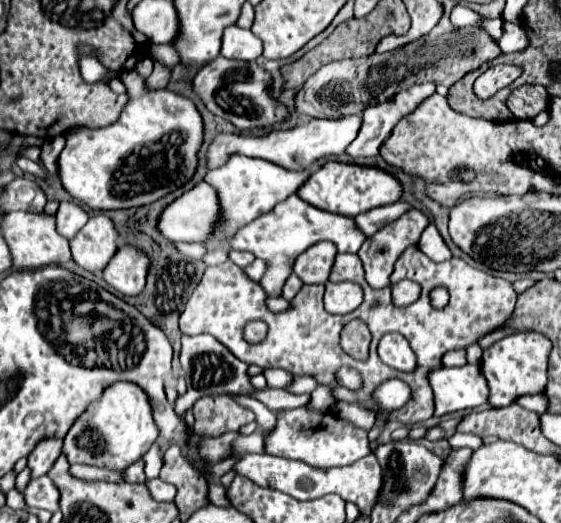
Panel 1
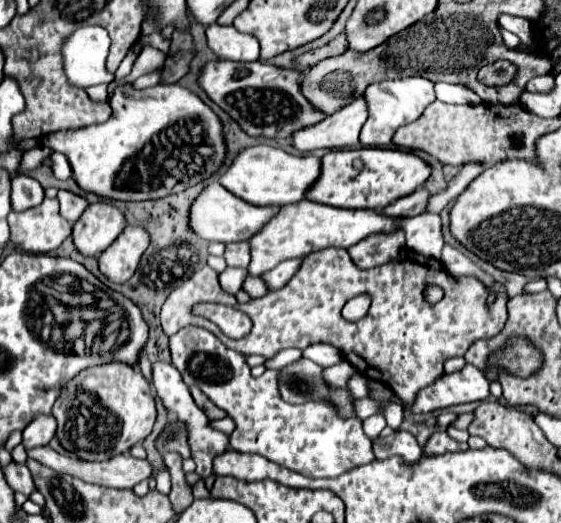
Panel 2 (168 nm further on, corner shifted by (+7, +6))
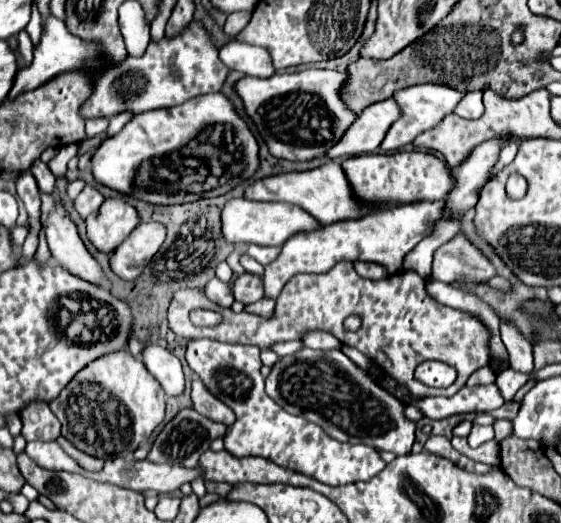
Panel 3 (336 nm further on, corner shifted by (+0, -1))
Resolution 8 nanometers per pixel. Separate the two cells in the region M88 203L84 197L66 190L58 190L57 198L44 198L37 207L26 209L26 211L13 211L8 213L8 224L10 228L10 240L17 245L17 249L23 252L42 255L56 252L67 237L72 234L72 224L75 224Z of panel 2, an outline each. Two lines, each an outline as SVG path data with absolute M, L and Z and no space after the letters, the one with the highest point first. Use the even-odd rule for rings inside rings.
M58 190L57 200L60 204L60 215L69 224L75 224L88 206L84 197L66 190Z
M44 198L37 207L8 213L10 240L23 252L42 255L56 252L72 234L72 224L60 215L57 198Z

